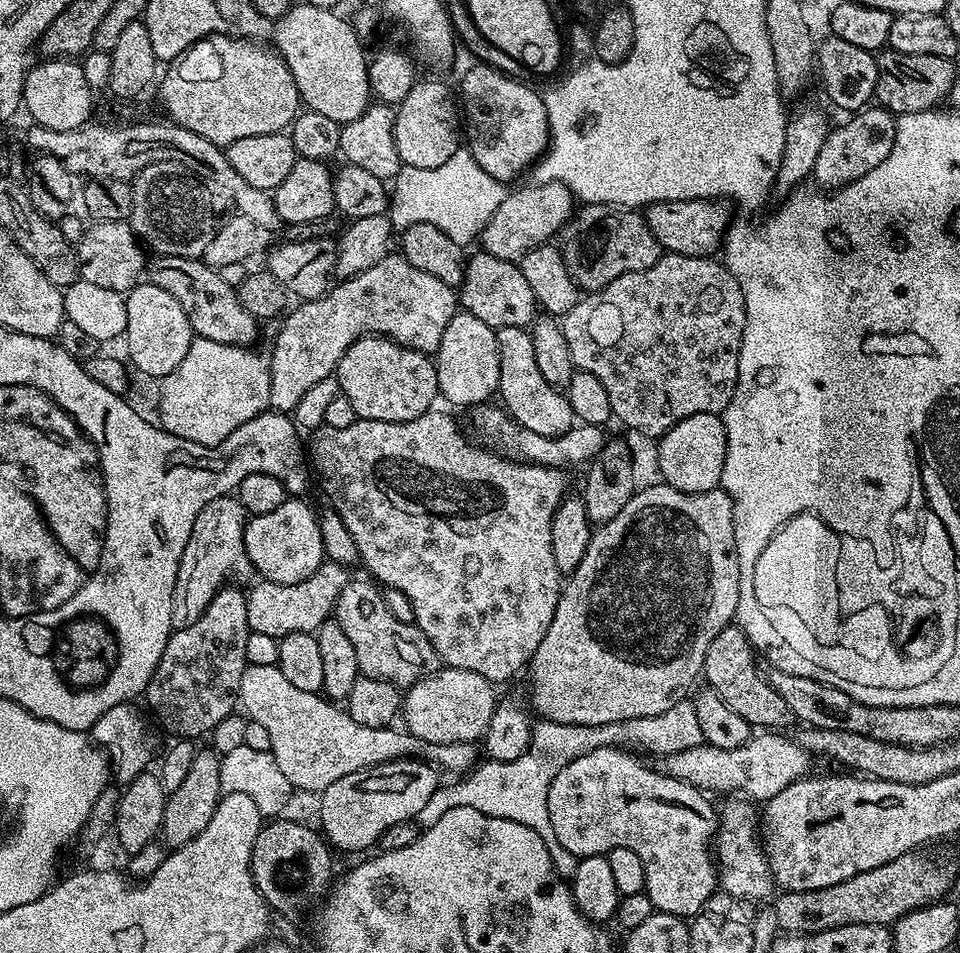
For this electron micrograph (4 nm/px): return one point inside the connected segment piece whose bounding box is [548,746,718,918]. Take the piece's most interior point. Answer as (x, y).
(670, 823)

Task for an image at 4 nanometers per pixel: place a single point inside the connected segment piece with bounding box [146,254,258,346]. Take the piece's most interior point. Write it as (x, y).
(214, 310)

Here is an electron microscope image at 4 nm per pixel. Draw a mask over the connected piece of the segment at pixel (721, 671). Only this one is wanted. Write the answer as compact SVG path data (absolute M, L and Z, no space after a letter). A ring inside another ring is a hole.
M729 626L721 630L718 638L710 642L710 650L706 650L704 659L703 679L708 679L707 687L730 706L734 714L742 714L746 722L756 730L784 730L788 723L793 723L794 717L790 706L770 686L767 675L756 669L758 653L748 638L747 631L740 626Z

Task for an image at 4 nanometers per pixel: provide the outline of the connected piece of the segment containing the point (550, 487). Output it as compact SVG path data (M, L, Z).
M436 411L423 412L410 422L378 422L357 418L350 426L346 426L346 430L321 426L311 433L310 464L315 475L316 472L320 475L320 484L332 503L329 504L331 511L339 512L346 530L350 530L350 538L354 538L354 546L358 546L359 563L368 567L369 577L375 578L381 585L389 584L394 591L401 592L408 599L412 607L411 619L422 630L422 634L426 634L430 646L434 646L441 661L449 668L473 671L491 682L508 680L520 671L521 675L531 665L532 656L538 646L542 646L542 638L546 638L546 630L550 630L550 622L554 618L562 587L562 574L554 562L552 519L558 506L566 499L564 491L568 488L568 480L559 468L510 460L479 443L471 444L464 437L463 430L456 425L454 417Z

